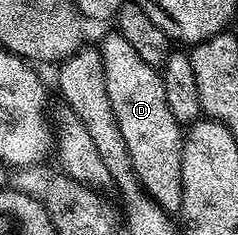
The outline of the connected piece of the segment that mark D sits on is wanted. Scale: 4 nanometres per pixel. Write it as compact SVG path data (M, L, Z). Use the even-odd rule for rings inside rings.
M118 33L107 35L103 43L98 44L99 56L103 62L105 73L105 89L109 93L109 105L113 105L113 117L117 121L117 129L121 129L121 137L125 141L125 149L131 158L131 168L143 186L143 192L151 198L162 211L178 212L181 205L181 153L183 152L184 132L181 124L169 113L169 101L165 101L165 85L163 76L156 68L145 65L141 57Z

